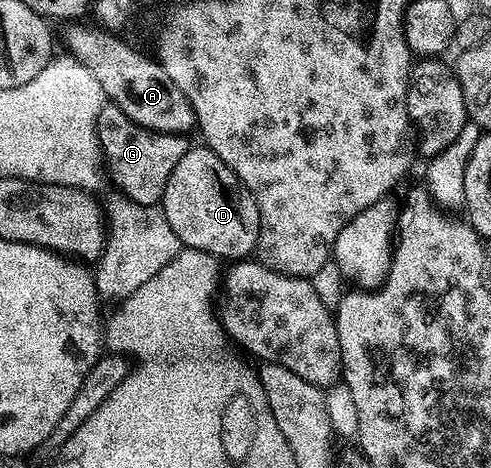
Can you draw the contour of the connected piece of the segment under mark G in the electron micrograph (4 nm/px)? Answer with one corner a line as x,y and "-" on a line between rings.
107,103
99,111
97,120
97,138
101,144
101,156
107,177
117,184
116,192
120,196
140,205
156,205
160,202
167,179
171,179
171,171
175,171
175,163
183,159
190,149
188,136
180,133
156,133
150,129
139,127
119,107

